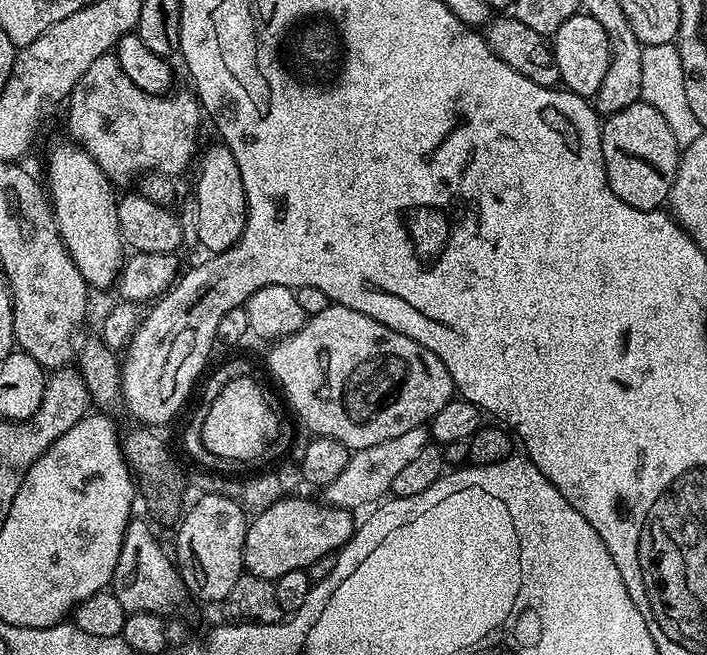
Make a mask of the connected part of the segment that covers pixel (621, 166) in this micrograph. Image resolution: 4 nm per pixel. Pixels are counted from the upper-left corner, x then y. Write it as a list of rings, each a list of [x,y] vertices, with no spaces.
[[[635,100],[626,110],[611,113],[603,121],[600,137],[606,178],[612,193],[639,212],[657,211],[672,193],[682,151],[675,144],[662,114],[645,100]]]

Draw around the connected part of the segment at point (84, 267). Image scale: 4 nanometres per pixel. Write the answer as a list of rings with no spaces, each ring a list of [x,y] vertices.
[[[75,142],[67,143],[58,145],[48,156],[46,188],[50,193],[52,213],[56,215],[56,225],[61,238],[64,239],[66,250],[70,254],[70,258],[74,258],[89,289],[111,289],[115,285],[117,277],[120,276],[120,270],[124,267],[126,259],[126,245],[118,222],[118,192],[115,192],[117,189],[114,187],[113,181],[108,179],[108,175],[100,169],[98,162],[94,162],[94,158],[90,158],[88,152],[85,152]]]

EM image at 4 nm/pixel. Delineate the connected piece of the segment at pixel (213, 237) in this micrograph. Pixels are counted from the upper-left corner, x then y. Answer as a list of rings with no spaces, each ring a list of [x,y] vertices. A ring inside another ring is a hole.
[[[223,142],[215,143],[199,153],[200,181],[196,184],[196,236],[208,254],[225,252],[230,245],[236,244],[244,233],[248,217],[248,203],[242,174],[238,174],[238,162],[234,162],[234,154],[230,154]]]

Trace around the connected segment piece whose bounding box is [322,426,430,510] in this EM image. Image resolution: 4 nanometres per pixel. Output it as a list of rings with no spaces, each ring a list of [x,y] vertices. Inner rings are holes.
[[[421,426],[414,430],[406,430],[406,434],[398,434],[398,438],[390,438],[390,442],[380,442],[378,446],[355,449],[346,462],[346,470],[342,470],[342,474],[338,474],[338,478],[334,478],[334,482],[330,482],[328,487],[323,489],[322,496],[325,496],[323,499],[331,507],[349,510],[357,510],[356,508],[370,503],[371,500],[379,501],[391,489],[394,477],[428,443],[430,443],[429,429]]]

